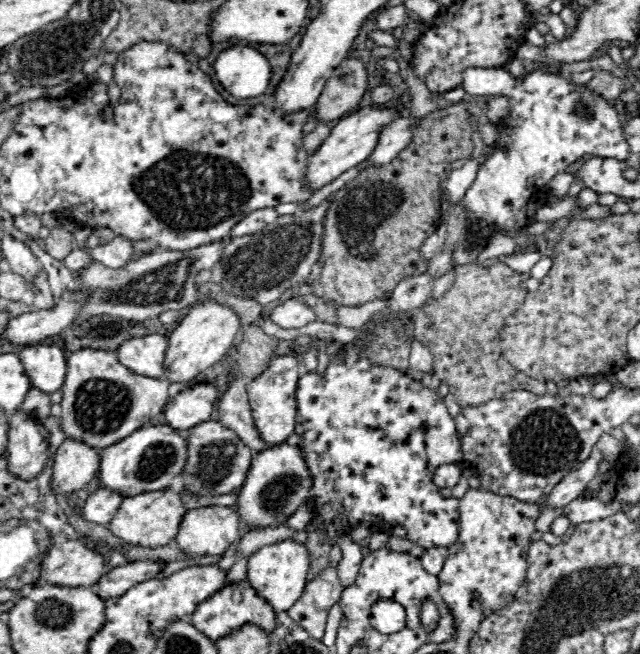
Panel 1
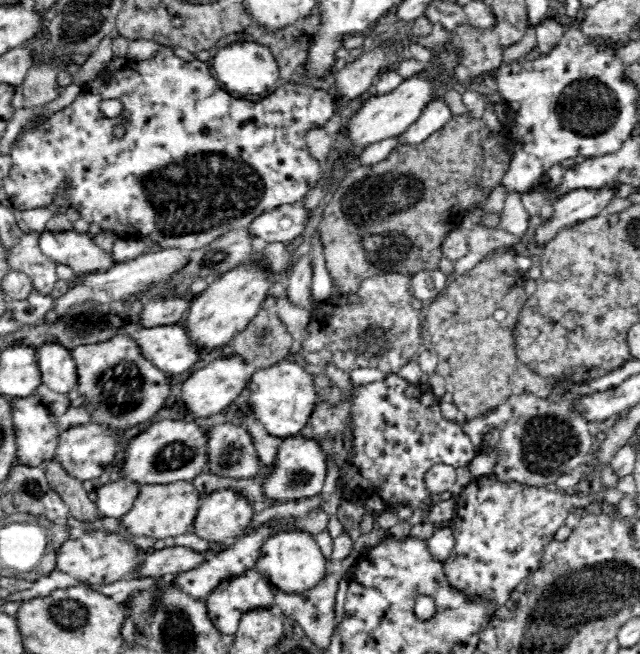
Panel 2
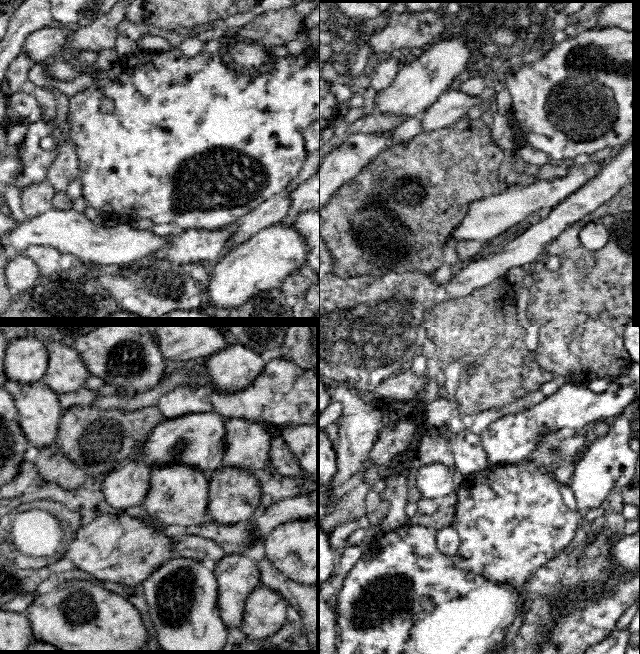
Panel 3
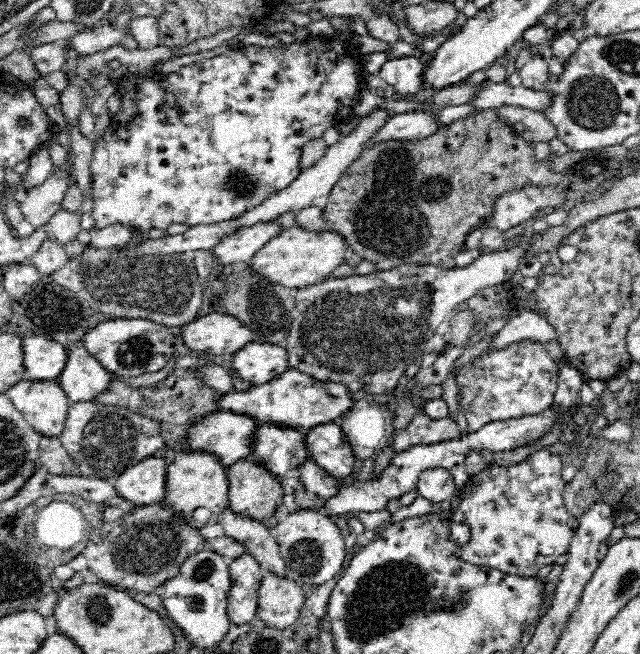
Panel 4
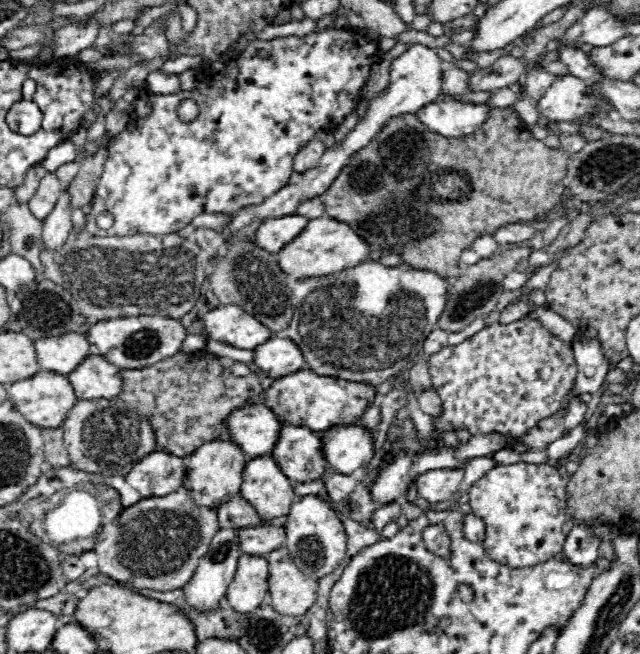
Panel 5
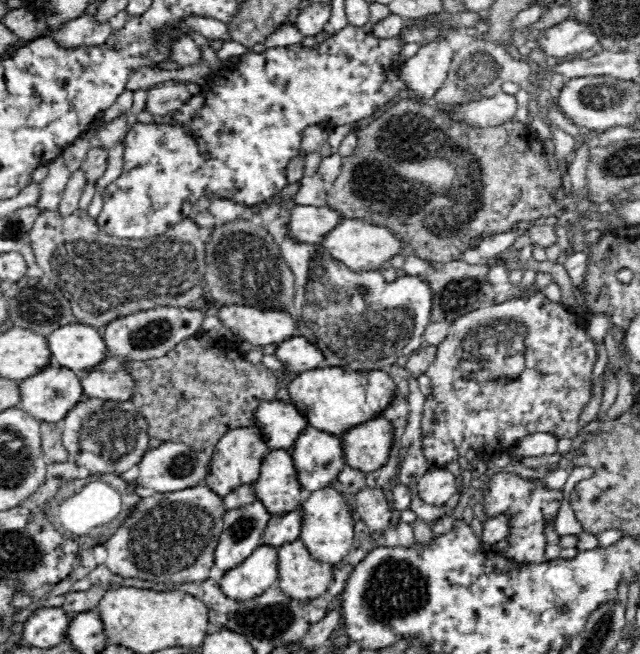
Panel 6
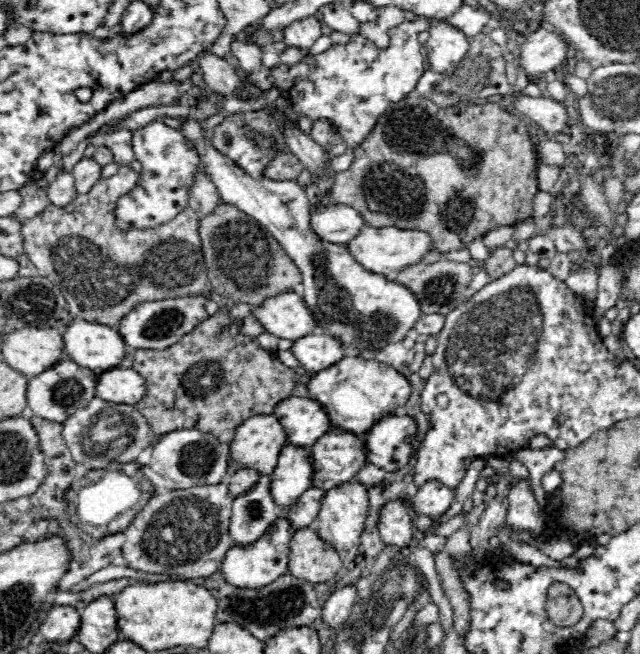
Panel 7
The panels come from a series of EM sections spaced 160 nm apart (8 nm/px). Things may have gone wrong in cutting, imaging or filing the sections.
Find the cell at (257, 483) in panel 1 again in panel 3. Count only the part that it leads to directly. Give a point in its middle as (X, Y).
(309, 441)

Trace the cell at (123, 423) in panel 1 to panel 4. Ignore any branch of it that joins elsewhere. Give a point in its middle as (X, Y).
(129, 347)

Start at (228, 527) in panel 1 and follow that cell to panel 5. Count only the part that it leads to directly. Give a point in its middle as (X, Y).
(267, 486)

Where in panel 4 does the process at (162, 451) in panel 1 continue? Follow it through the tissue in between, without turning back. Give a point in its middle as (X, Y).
(232, 436)

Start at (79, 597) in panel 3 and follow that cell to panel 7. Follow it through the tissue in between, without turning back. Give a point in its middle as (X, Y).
(157, 616)

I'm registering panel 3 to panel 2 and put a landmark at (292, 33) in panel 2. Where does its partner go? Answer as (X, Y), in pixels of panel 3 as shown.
(291, 23)

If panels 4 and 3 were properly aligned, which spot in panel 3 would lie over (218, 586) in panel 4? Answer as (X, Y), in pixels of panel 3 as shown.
(214, 582)

